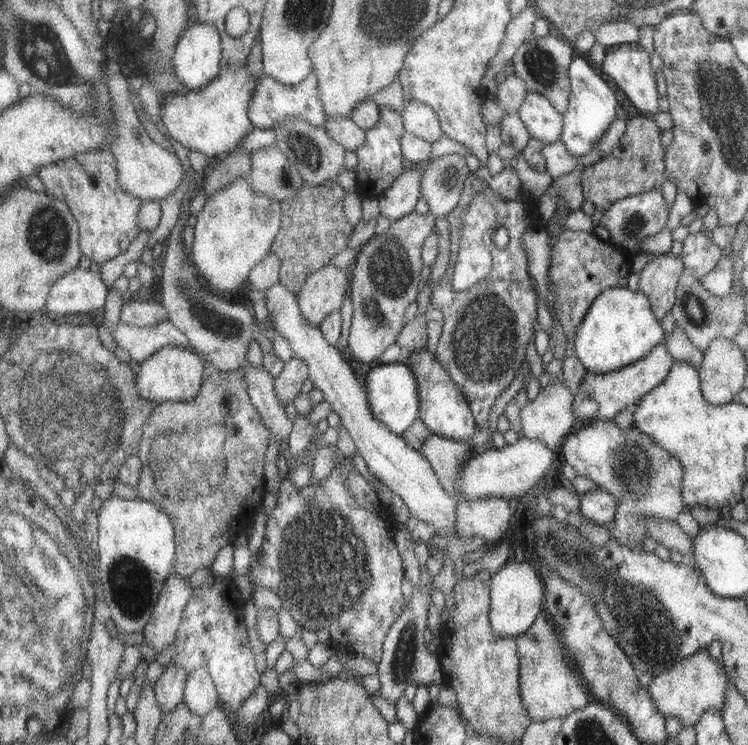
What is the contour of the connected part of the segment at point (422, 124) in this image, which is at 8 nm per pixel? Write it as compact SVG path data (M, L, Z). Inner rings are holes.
M405 100L401 113L404 118L404 127L415 136L431 144L439 142L445 136L441 119L429 104L419 100Z

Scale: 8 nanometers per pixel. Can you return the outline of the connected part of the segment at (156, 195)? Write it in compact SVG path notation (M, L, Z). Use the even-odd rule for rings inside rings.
M107 60L104 66L108 87L113 97L114 114L119 123L119 136L111 151L117 157L121 187L142 201L162 201L174 193L180 182L183 182L185 166L175 153L169 152L165 146L157 144L151 136L147 135L143 122L139 120L139 114L135 112L135 104L131 102L129 81L119 69L117 61Z

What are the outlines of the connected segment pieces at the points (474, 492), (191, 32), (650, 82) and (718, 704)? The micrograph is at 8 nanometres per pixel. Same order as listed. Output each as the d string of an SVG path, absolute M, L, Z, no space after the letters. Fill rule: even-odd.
M521 437L515 444L507 444L500 449L491 449L484 454L473 454L459 476L461 499L474 501L485 497L505 497L520 500L532 490L546 473L551 472L558 452L541 440Z
M211 23L191 24L180 37L175 46L173 64L175 74L185 83L186 92L205 88L211 81L215 80L222 71L222 58L224 57L224 44L221 32Z
M635 43L609 47L602 70L616 82L637 109L655 114L659 112L661 96L657 90L657 76L651 68L651 56L649 55L648 51Z
M701 649L692 657L685 658L672 669L660 675L655 675L648 685L653 701L665 717L678 718L684 726L695 726L707 710L721 710L725 706L725 694L732 682L724 662L715 660L707 649Z

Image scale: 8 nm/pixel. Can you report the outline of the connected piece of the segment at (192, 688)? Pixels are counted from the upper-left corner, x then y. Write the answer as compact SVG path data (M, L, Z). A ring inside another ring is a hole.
M201 668L190 675L186 684L184 702L195 716L207 715L219 708L221 702L217 685L207 668Z

